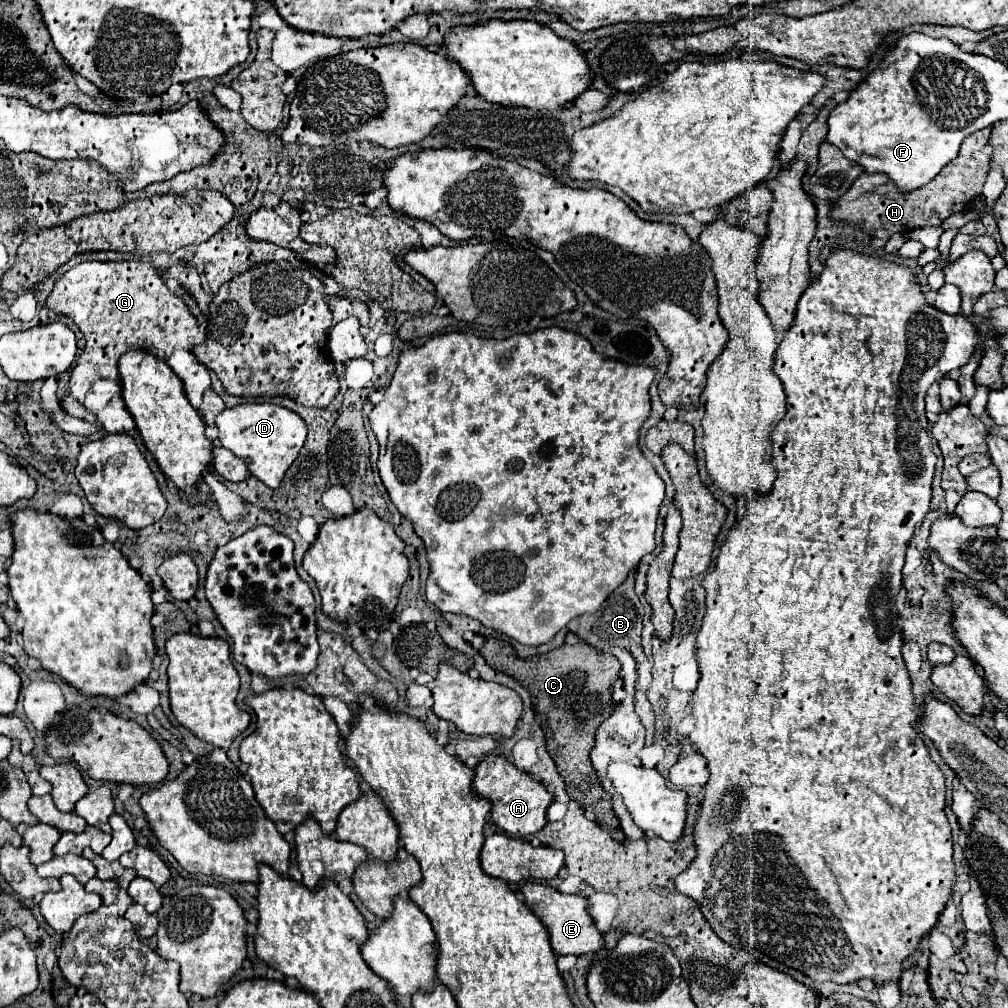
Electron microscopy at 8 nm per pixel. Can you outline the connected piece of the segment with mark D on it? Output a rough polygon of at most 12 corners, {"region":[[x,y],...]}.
{"region":[[249,403],[217,415],[219,443],[281,485],[307,437],[297,413]]}

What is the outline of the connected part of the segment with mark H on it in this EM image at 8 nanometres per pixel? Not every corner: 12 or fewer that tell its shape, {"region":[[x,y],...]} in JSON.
{"region":[[989,129],[939,177],[901,191],[863,173],[831,217],[891,239],[967,211],[989,173]]}

